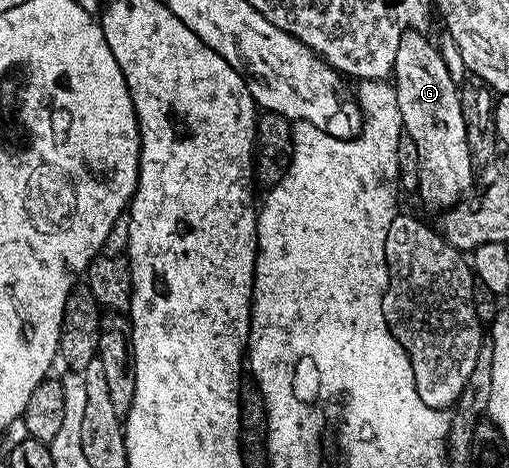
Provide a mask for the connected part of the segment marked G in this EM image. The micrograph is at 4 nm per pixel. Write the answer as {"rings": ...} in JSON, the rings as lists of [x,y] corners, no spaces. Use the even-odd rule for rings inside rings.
{"rings":[[[417,29],[405,32],[399,43],[399,53],[395,55],[392,78],[395,80],[395,97],[399,101],[397,112],[401,114],[401,125],[404,134],[415,141],[419,149],[419,195],[422,195],[433,207],[448,209],[458,202],[470,190],[473,183],[475,164],[468,151],[467,137],[464,133],[463,113],[460,112],[459,85],[451,79],[443,57],[438,51],[436,42],[429,43],[429,39]]]}

